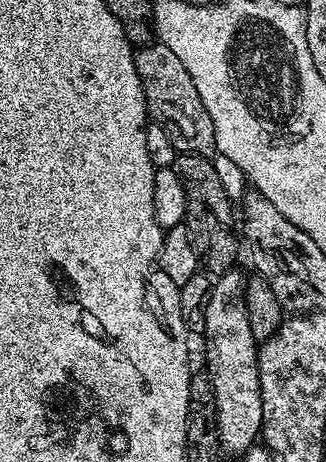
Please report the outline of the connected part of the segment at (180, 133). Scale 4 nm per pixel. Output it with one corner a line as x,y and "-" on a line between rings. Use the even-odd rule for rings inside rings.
151,42
139,47
134,54
136,74
140,74
140,82
144,89
146,111
153,123
164,126
164,130
172,138
175,153
200,154
213,157
218,151
216,146
216,130
212,126
212,118
208,118
208,110
204,110
204,102
200,102
200,94
196,86
192,86
192,78
188,70
184,70
184,62
168,50
161,42

